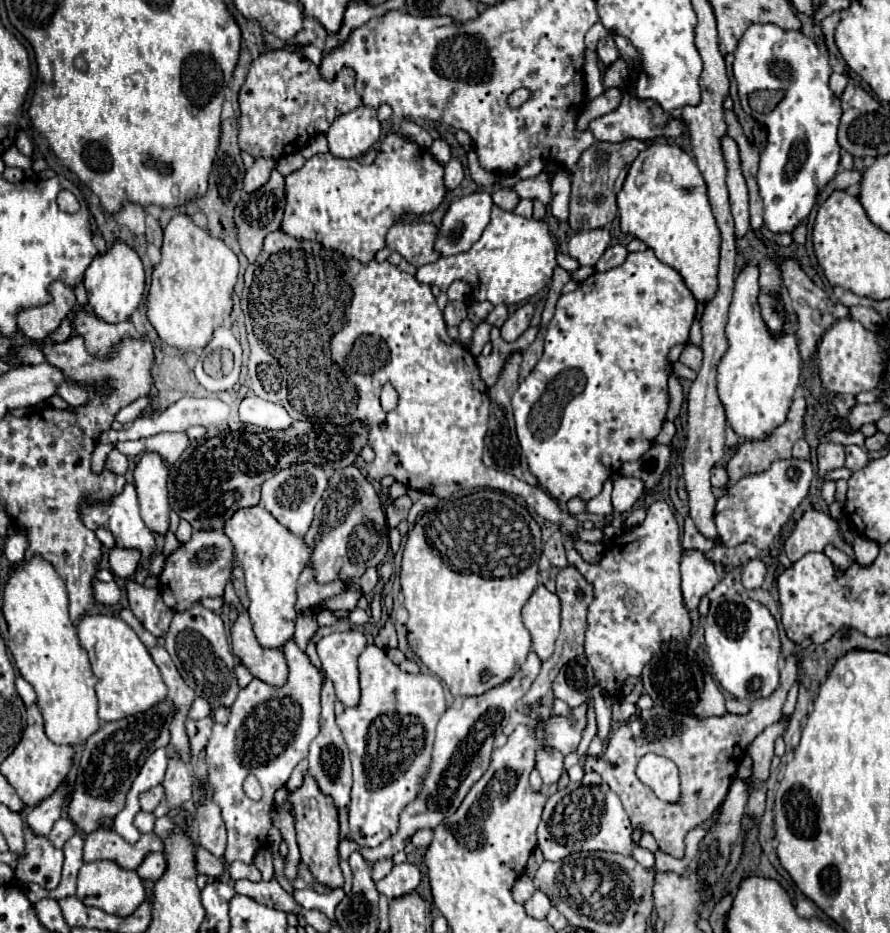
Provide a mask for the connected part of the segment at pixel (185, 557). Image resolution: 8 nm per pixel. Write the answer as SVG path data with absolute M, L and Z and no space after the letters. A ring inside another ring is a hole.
M196 531L188 543L180 545L166 559L166 565L158 577L158 589L164 603L172 611L186 611L206 597L222 597L224 585L232 577L232 561L232 543L222 531Z

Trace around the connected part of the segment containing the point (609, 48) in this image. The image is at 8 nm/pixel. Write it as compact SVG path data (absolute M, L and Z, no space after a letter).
M612 37L600 39L600 41L598 41L598 47L596 47L596 53L598 53L598 59L600 59L606 67L612 65L612 63L618 59L618 49L616 49Z

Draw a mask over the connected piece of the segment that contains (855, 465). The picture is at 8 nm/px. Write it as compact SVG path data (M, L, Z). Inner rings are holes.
M848 445L846 447L846 467L850 471L860 471L868 463L870 463L870 457L868 457L868 453L864 449L860 449L856 445Z

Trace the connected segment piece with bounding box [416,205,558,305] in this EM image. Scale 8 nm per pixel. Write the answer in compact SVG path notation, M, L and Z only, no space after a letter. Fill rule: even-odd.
M494 205L492 221L468 251L442 257L430 265L420 267L416 279L430 286L436 285L442 291L445 291L445 285L460 279L470 285L474 301L490 301L492 305L522 305L528 301L528 297L534 297L546 287L556 265L556 247L546 221L524 219Z

